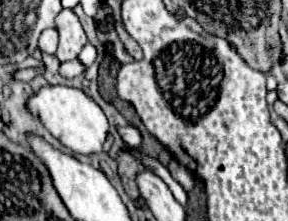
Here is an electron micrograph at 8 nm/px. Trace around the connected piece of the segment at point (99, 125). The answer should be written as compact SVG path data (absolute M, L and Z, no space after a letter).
M45 85L33 97L29 97L25 107L29 113L37 115L43 127L73 153L89 155L103 151L103 141L109 133L107 117L101 111L101 107L91 97L87 97L81 89L67 85Z

